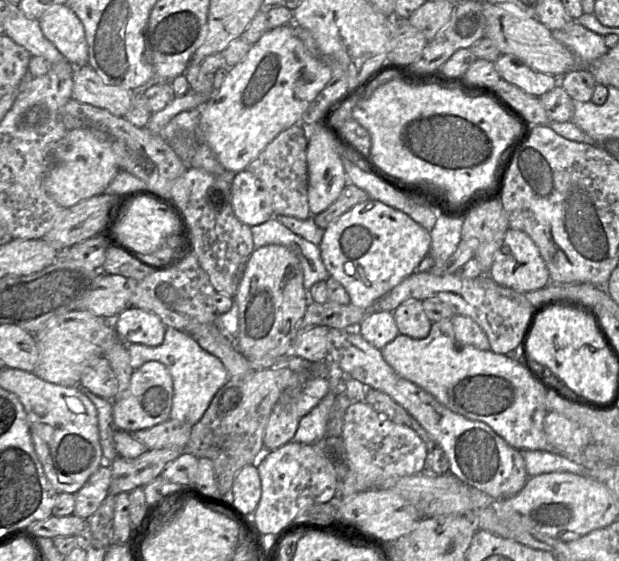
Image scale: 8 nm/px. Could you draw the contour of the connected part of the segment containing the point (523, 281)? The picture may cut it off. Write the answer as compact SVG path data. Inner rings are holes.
M512 228L506 231L496 251L488 276L496 284L511 288L520 293L534 291L550 283L548 269L536 244L528 234Z

